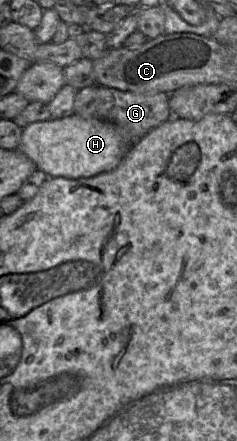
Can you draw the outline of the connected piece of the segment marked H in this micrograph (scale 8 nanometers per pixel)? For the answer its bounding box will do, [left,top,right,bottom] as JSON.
[18,114,130,179]

